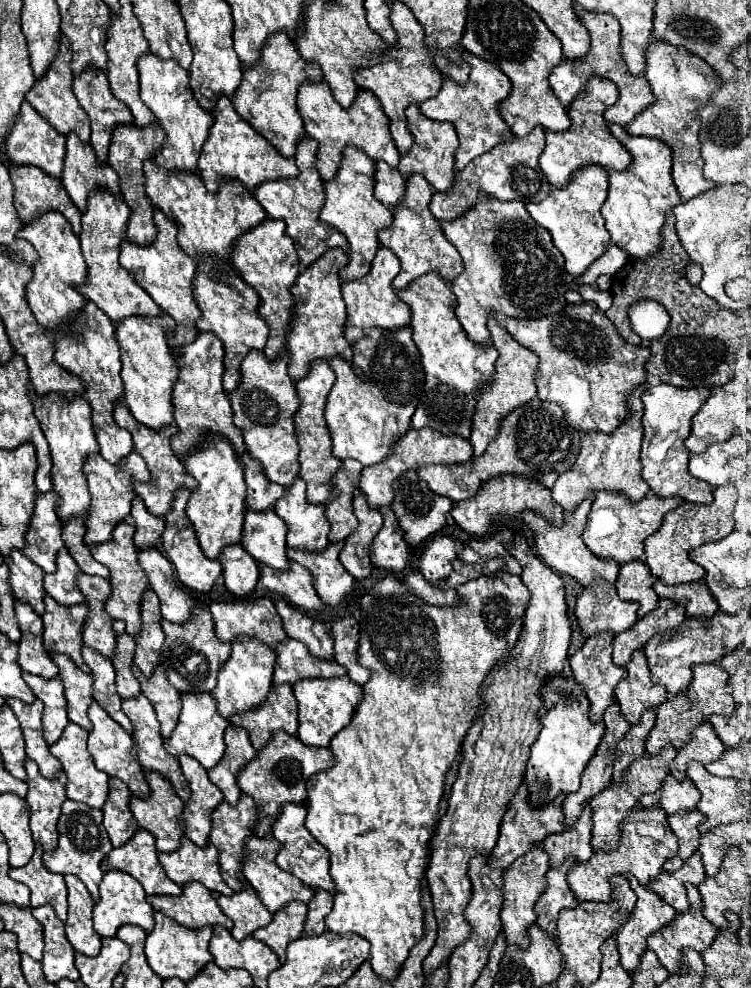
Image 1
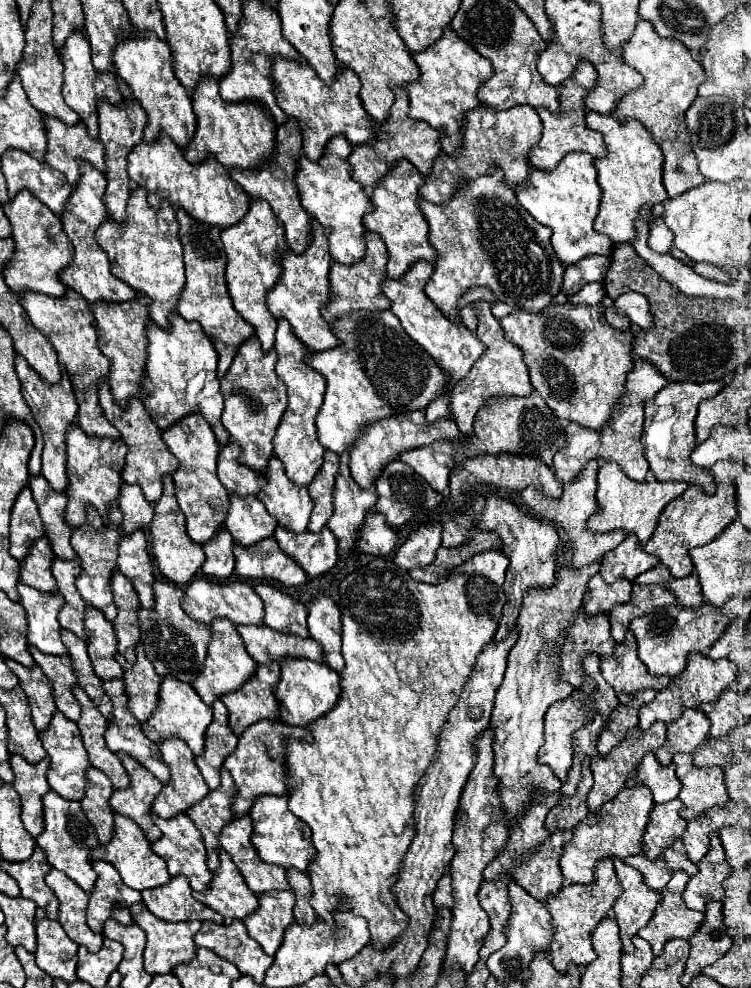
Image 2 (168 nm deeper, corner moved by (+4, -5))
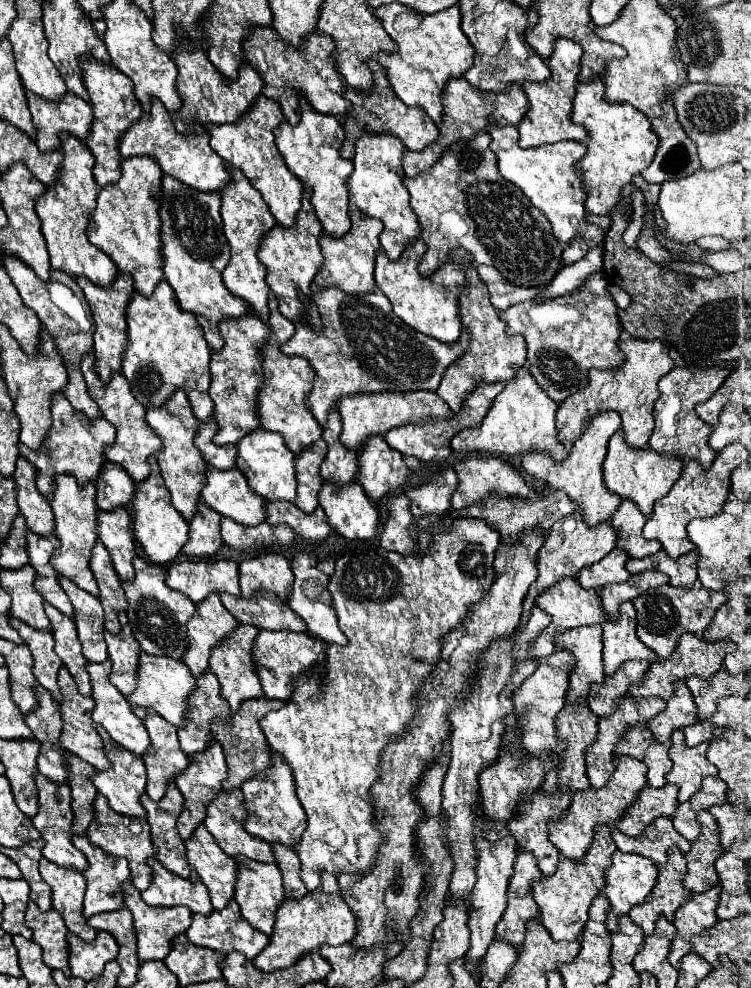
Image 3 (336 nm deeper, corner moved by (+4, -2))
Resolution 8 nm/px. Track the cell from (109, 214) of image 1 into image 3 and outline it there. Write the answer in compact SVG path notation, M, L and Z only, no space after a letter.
M62 134L60 138L62 138L62 154L64 154L64 162L62 162L64 172L60 174L56 186L48 188L46 194L36 200L36 214L42 220L42 234L48 244L50 266L52 270L66 272L72 278L82 276L88 278L92 284L106 288L116 280L118 268L100 248L92 246L86 236L86 228L90 224L90 212L94 210L100 192L96 188L98 184L92 174L94 156L80 140L74 140L74 136Z

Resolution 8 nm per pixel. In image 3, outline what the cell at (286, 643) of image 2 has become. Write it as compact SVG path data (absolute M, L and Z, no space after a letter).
M220 594L220 600L240 624L250 624L258 630L306 632L306 624L288 606L278 606L274 598L258 598L258 602L250 602L244 598L230 598L230 594Z

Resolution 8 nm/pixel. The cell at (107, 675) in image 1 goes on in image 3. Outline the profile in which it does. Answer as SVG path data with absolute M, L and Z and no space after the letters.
M44 602L46 614L50 618L52 624L52 634L56 640L56 654L62 658L64 666L70 670L74 682L78 684L78 690L82 696L92 698L92 684L90 684L90 676L86 672L86 658L82 654L80 648L80 640L76 636L76 626L70 618L66 618L64 614L60 614L58 610L54 610L54 606L50 606L48 602Z

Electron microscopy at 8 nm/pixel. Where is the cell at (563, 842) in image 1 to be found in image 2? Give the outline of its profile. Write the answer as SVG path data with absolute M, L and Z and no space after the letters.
M582 765L582 779L576 787L576 793L572 797L562 797L548 813L546 817L546 829L554 833L556 829L574 829L582 817L588 815L586 795L592 787L592 773L588 765Z

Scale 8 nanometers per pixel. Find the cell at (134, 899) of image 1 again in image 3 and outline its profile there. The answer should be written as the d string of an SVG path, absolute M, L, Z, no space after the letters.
M74 836L74 846L88 858L84 918L88 920L100 912L114 912L124 908L122 884L130 880L130 868L124 858L114 858L86 842L86 836Z

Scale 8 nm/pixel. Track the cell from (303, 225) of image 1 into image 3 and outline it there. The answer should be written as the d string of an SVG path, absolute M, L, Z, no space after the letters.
M262 96L254 106L246 112L246 118L242 122L236 122L234 126L214 126L210 130L210 146L216 150L216 154L226 160L230 166L236 166L242 170L242 174L252 182L252 186L262 194L262 198L268 202L270 212L274 214L276 222L282 226L292 226L296 220L296 214L300 212L300 200L302 200L302 184L290 174L286 168L276 142L274 142L274 130L284 122L284 114L278 102Z

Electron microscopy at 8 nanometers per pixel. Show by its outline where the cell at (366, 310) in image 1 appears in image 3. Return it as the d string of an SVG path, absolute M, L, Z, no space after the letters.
M354 210L350 214L350 218L352 218L352 228L346 236L342 236L342 238L322 236L320 238L324 264L320 266L320 270L312 282L314 292L326 290L326 288L340 288L346 294L370 294L376 290L374 262L376 262L376 252L380 248L378 236L384 226L382 226L382 222L378 222L374 218L366 218L360 210Z

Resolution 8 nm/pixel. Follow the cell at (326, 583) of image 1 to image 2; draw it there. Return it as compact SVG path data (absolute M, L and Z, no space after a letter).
M278 525L278 529L274 531L274 537L282 545L282 549L290 557L294 557L310 577L324 575L336 565L338 539L328 527L322 529L320 533L306 531L306 533L292 535Z

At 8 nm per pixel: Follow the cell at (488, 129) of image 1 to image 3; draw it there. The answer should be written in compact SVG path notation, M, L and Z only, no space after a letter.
M400 3L380 6L374 14L382 20L390 38L398 44L398 52L376 56L388 72L396 96L406 106L422 106L436 126L442 124L442 94L450 78L462 78L474 66L474 46L460 28L460 10L452 6L438 14L416 14Z

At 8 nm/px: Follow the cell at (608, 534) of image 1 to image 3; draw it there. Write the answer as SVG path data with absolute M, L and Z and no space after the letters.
M616 432L608 442L608 454L604 460L604 484L610 492L618 494L624 500L632 500L644 516L652 514L654 502L664 498L676 480L682 476L682 462L678 458L662 458L662 454L654 454L654 450L630 450L622 438L622 432Z

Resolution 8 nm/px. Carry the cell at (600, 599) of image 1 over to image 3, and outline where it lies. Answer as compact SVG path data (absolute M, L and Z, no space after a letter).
M612 550L606 558L602 558L600 562L596 562L594 566L588 566L586 570L582 570L582 574L578 574L578 582L584 590L594 588L600 590L608 584L620 584L626 582L630 578L626 568L626 552L624 550Z

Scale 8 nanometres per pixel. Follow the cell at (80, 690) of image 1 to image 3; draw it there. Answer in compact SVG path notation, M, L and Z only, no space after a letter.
M12 618L12 626L18 630L18 634L22 636L22 640L26 642L26 646L30 648L32 656L34 656L34 676L38 678L38 682L52 692L52 696L62 702L62 692L58 688L58 670L62 668L62 660L58 658L58 654L54 652L54 638L50 632L40 632L34 630L30 626L26 626L24 622L18 622L16 618Z

